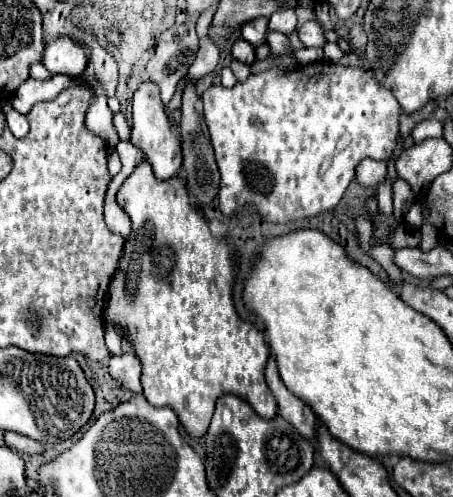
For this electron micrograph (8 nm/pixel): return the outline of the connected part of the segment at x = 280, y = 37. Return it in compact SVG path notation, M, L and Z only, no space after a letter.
M268 30L266 34L266 42L270 44L272 48L272 54L288 54L288 38L282 34L282 32L276 32L276 30Z

